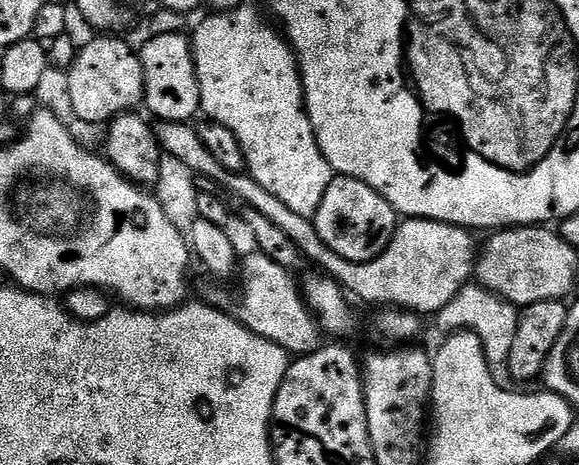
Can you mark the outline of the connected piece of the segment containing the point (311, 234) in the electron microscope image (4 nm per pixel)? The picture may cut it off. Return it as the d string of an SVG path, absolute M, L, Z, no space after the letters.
M159 122L155 128L155 137L165 154L183 161L197 176L212 180L219 190L227 189L232 196L243 201L243 206L260 211L271 223L276 223L276 227L280 227L280 231L284 231L284 235L288 235L288 239L296 243L307 262L319 265L322 268L319 270L325 276L334 278L351 298L359 297L366 305L397 307L419 315L436 315L475 276L475 234L460 225L406 219L399 224L394 238L379 257L371 261L349 261L336 255L336 251L332 251L332 247L328 247L324 239L320 239L320 231L316 231L311 218L296 215L296 211L292 211L292 207L272 195L272 191L260 187L260 183L256 183L249 172L233 173L221 167L204 147L197 130L191 124Z

